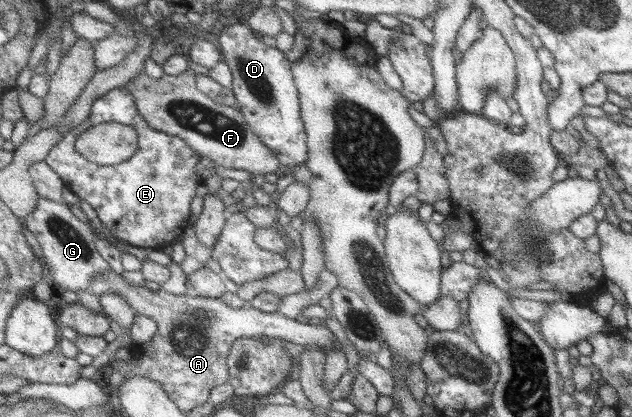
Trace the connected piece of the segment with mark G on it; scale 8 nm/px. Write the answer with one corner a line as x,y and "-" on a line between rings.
42,197
37,210
25,221
41,244
49,281
56,291
87,291
95,278
113,271
111,263
99,252
97,230
91,223
79,220
69,205

